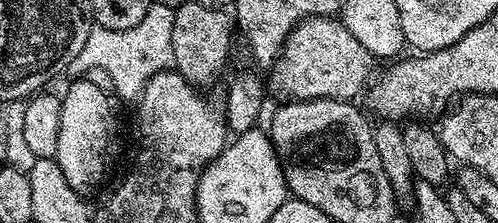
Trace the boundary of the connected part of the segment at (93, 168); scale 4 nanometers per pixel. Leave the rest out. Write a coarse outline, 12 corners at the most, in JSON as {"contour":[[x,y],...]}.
{"contour":[[62,93],[54,160],[81,195],[103,179],[116,133],[113,94]]}

